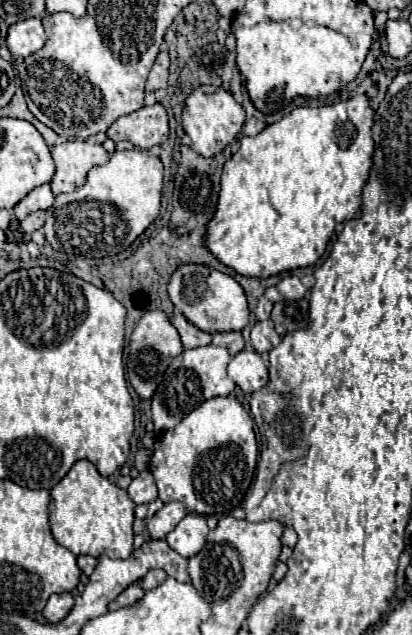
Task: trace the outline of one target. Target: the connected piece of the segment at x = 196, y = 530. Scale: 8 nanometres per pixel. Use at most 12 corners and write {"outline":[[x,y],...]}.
{"outline":[[188,513],[166,543],[182,557],[196,555],[208,535],[202,515]]}

